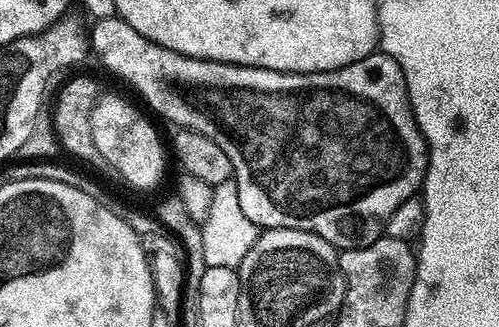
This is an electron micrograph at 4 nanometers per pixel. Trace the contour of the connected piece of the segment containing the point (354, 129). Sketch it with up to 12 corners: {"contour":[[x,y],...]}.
{"contour":[[101,19],[91,54],[230,157],[261,229],[382,238],[428,146],[397,63],[271,71]]}

